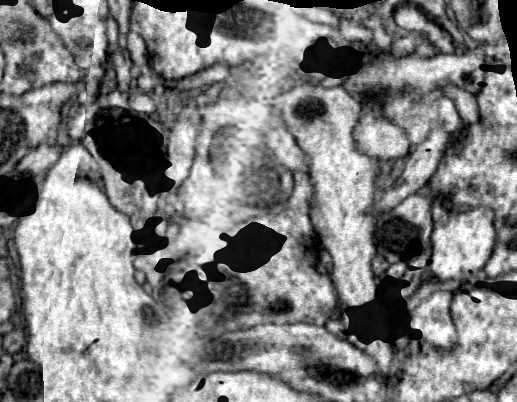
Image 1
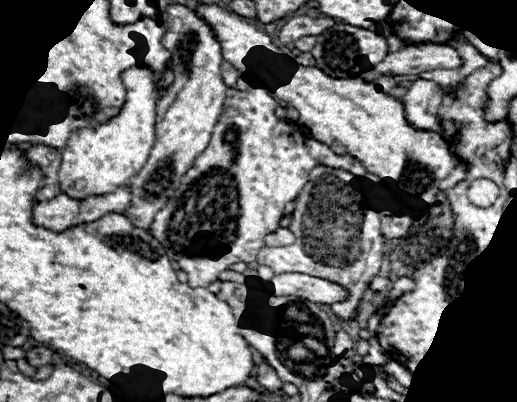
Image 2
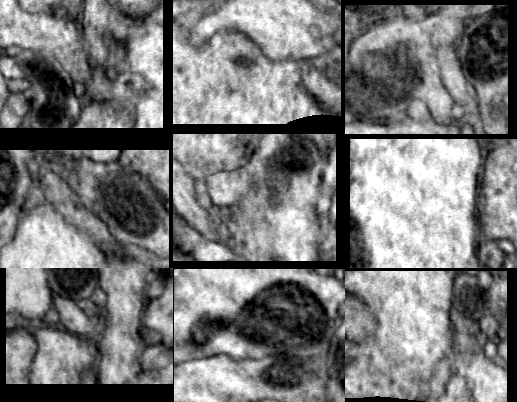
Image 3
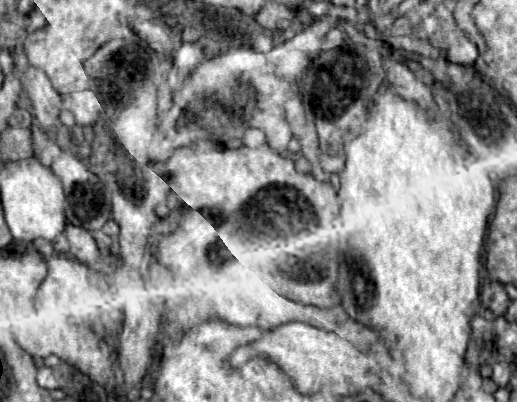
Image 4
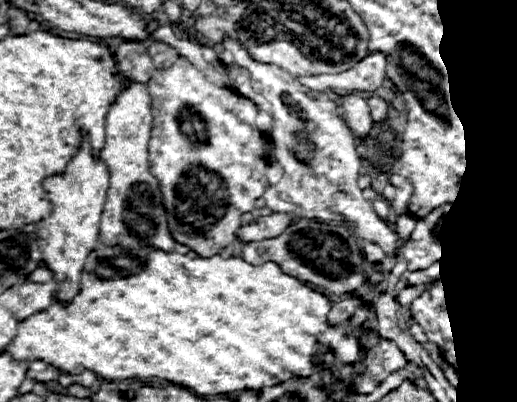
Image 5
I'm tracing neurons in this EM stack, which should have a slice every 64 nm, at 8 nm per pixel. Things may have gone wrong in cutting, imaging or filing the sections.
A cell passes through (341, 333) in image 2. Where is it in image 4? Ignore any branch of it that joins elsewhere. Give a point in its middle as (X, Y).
(333, 39)

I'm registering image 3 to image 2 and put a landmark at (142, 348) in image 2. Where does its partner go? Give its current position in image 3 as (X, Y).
(430, 174)

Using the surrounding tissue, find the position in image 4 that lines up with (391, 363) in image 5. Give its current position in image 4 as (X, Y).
(446, 23)

